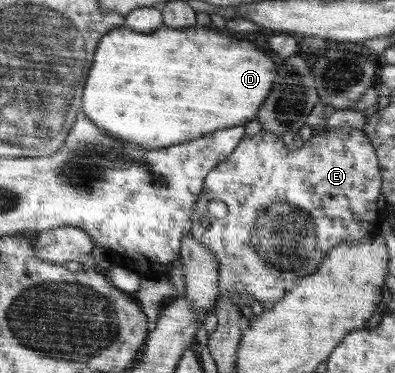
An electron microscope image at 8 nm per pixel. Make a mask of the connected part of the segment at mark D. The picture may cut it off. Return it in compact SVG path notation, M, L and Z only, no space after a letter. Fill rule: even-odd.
M161 25L152 33L142 33L127 26L111 29L109 33L102 37L95 53L94 68L91 70L90 78L87 78L86 81L87 88L85 90L87 90L87 94L84 93L82 97L82 113L85 112L87 118L91 118L97 126L101 126L107 134L111 134L115 138L121 138L125 142L133 142L133 144L145 146L145 148L161 148L161 146L165 148L165 146L171 147L178 143L195 141L195 138L199 139L205 134L209 135L211 132L215 132L215 130L247 124L254 120L255 116L258 115L257 110L261 108L265 98L270 96L269 92L271 92L271 86L273 86L273 78L277 74L275 64L273 64L273 60L265 52L257 50L251 42L233 40L233 38L229 38L225 34L219 34L217 30L213 32L213 30L215 30L213 27L176 29L165 25Z

